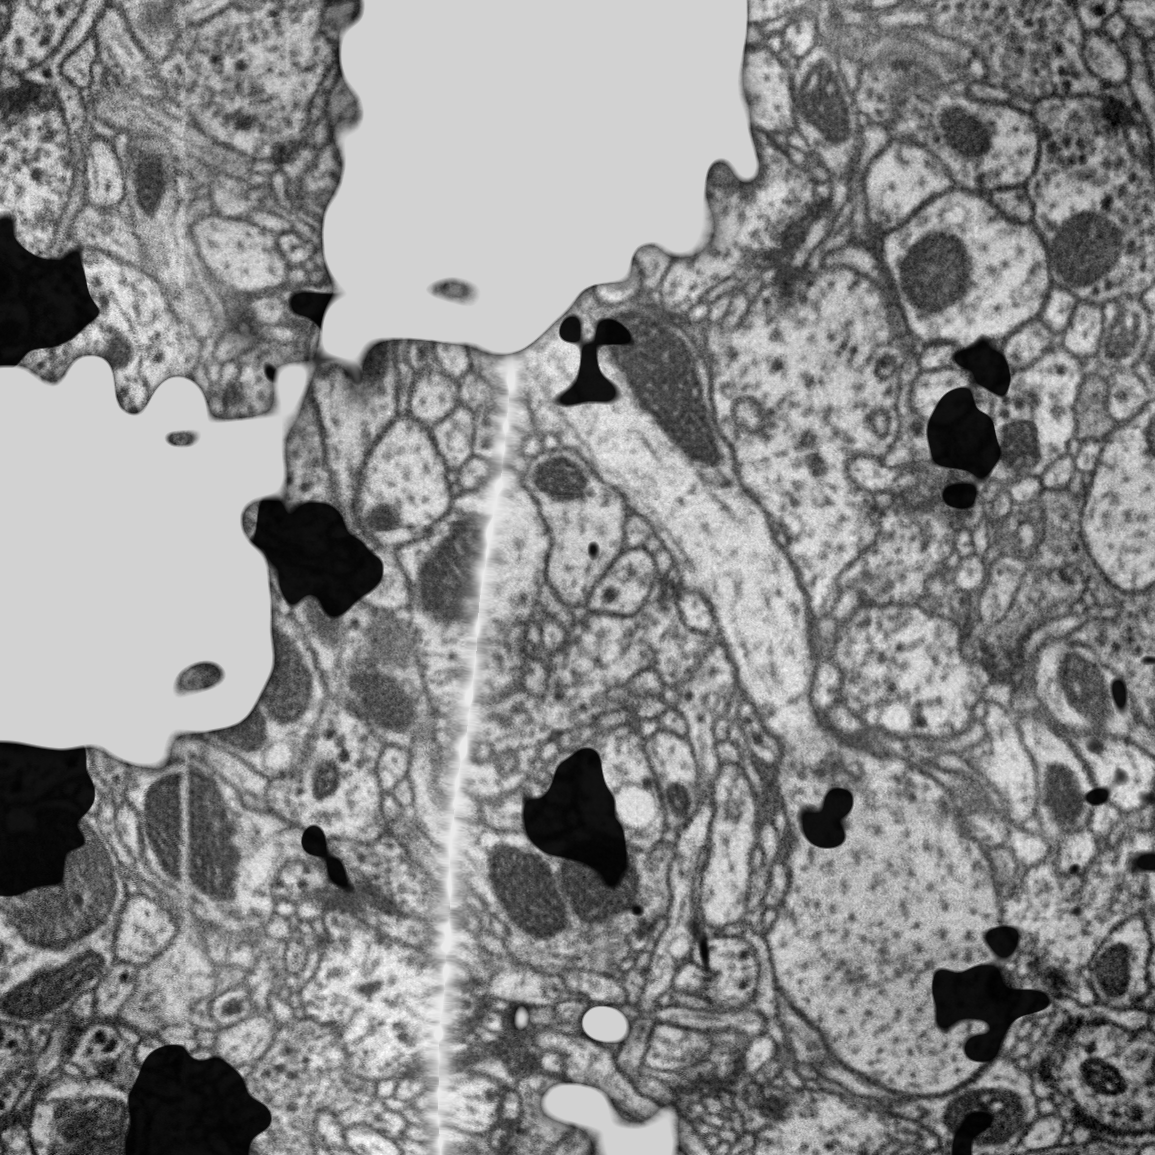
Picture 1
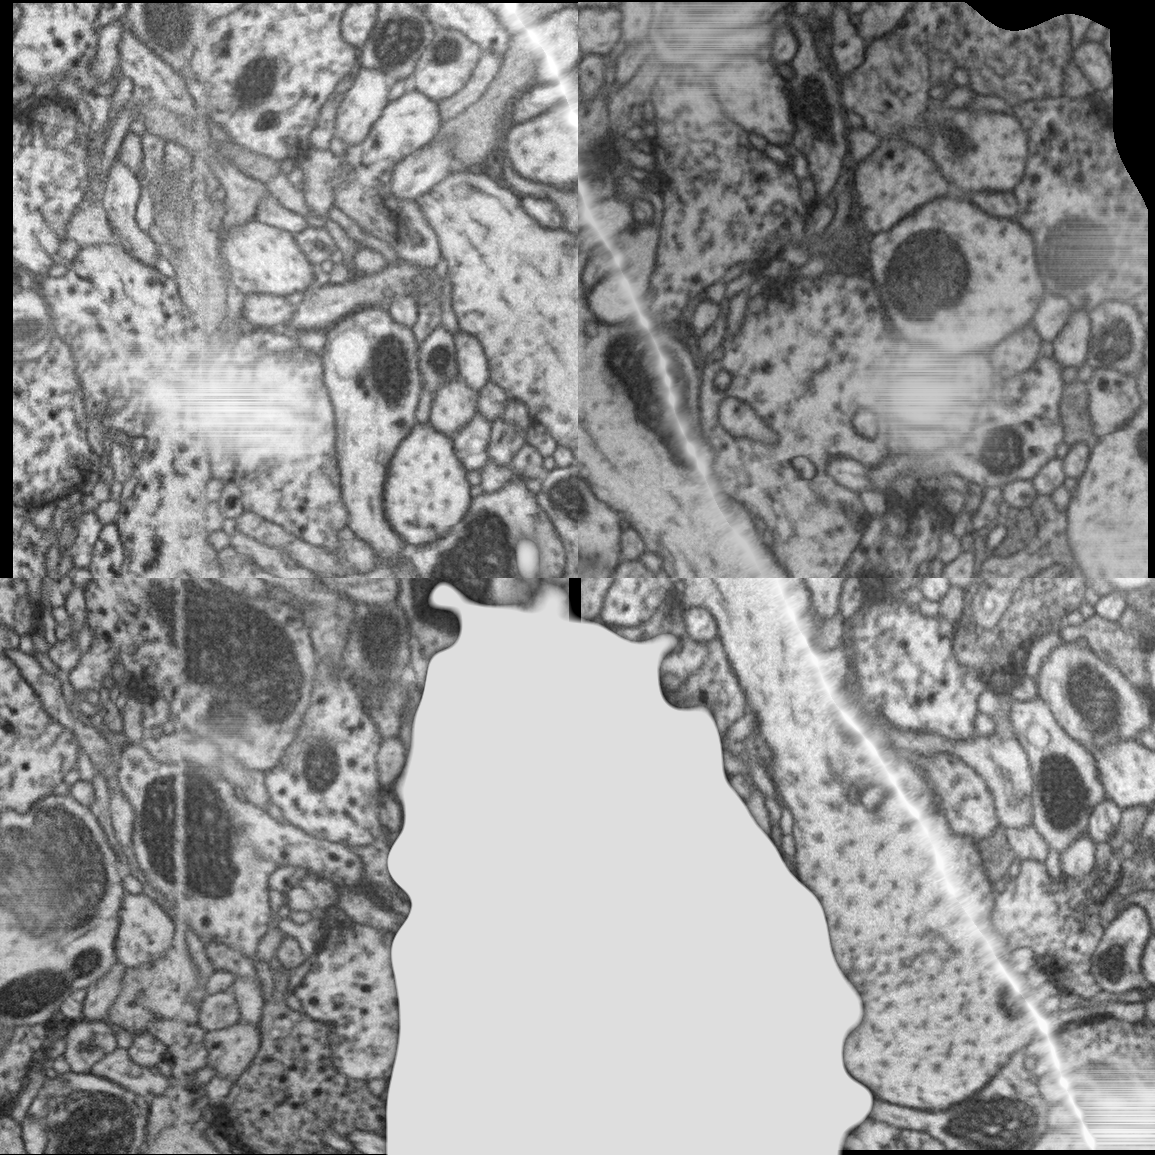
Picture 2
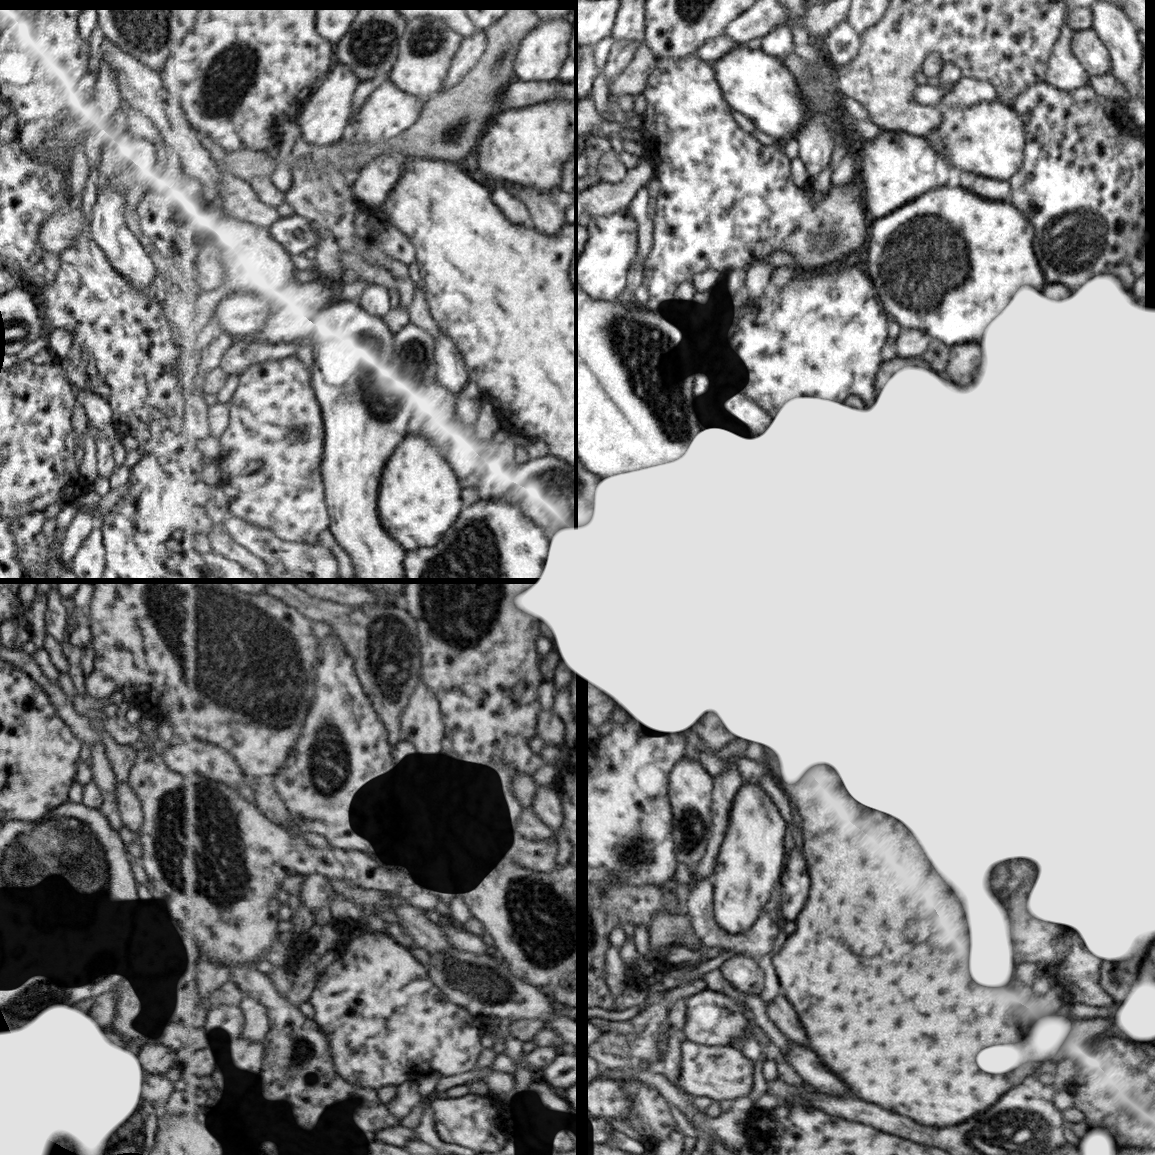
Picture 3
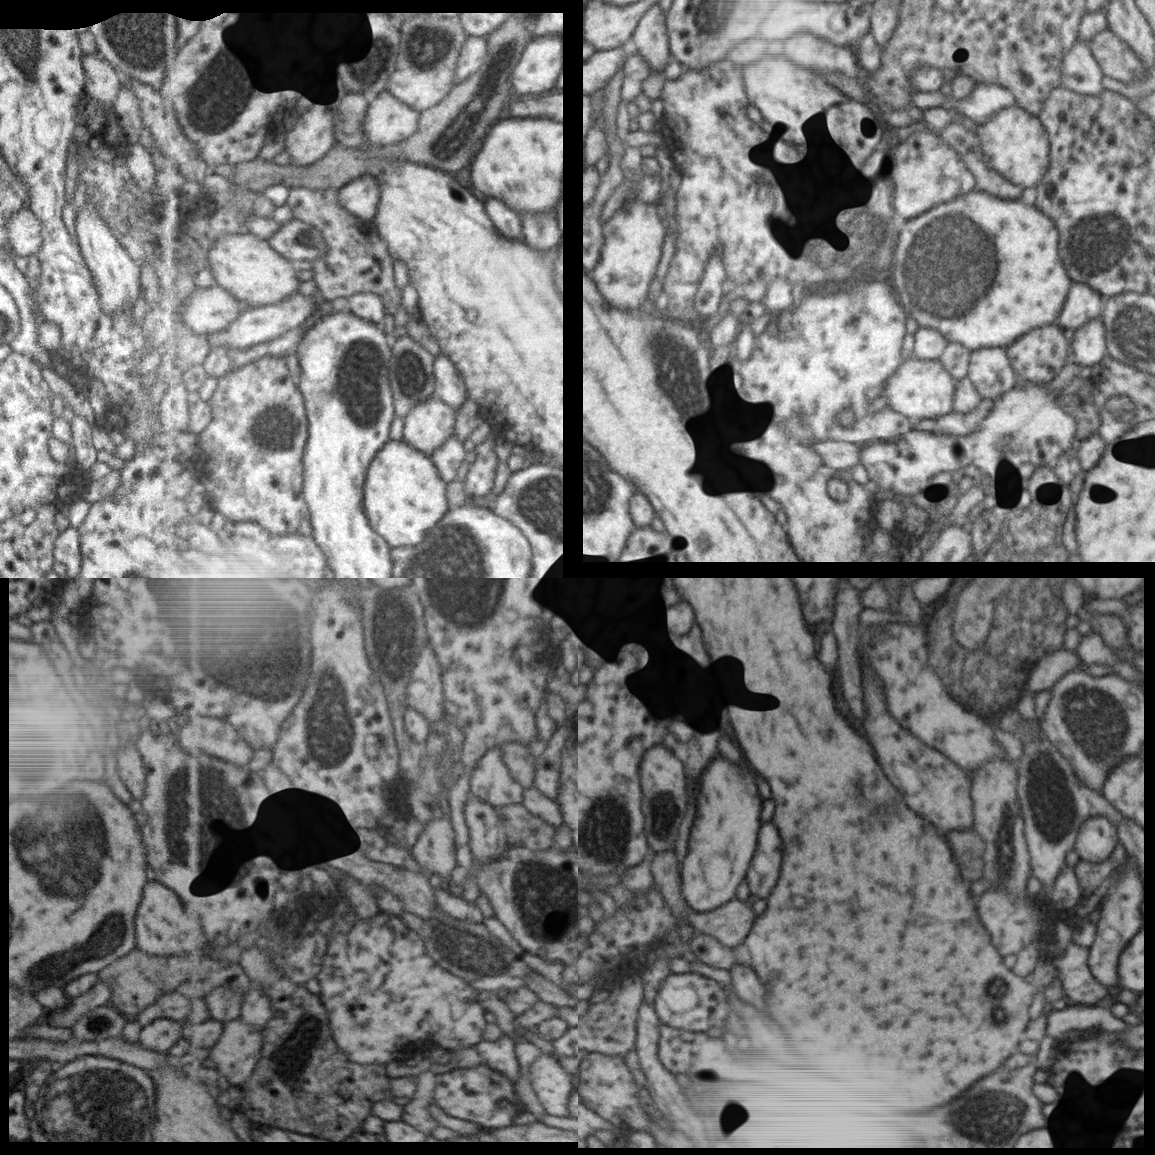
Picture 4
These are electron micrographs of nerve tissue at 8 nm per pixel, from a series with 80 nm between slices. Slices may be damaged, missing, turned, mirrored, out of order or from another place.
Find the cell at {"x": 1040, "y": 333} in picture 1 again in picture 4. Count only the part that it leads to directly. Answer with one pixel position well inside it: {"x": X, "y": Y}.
{"x": 1038, "y": 356}

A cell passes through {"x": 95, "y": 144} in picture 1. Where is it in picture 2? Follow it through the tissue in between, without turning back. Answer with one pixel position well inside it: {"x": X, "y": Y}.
{"x": 122, "y": 192}

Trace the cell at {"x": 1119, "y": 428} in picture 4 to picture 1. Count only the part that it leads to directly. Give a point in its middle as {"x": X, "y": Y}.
{"x": 1127, "y": 394}

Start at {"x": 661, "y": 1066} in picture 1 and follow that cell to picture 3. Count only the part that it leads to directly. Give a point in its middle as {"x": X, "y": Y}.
{"x": 711, "y": 1072}

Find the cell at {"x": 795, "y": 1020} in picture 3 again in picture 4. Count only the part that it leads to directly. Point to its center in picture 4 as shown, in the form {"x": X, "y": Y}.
{"x": 745, "y": 980}

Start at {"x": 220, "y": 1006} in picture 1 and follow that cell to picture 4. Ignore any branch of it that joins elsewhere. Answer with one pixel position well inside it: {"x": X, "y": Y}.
{"x": 226, "y": 1004}

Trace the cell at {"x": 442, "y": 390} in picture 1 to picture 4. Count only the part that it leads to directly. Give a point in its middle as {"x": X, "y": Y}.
{"x": 431, "y": 425}

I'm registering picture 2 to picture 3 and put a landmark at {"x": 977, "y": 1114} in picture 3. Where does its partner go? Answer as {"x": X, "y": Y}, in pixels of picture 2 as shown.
{"x": 967, "y": 1102}

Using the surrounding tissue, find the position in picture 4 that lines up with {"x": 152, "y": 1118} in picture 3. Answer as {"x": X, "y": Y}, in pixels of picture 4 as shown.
{"x": 157, "y": 1092}

